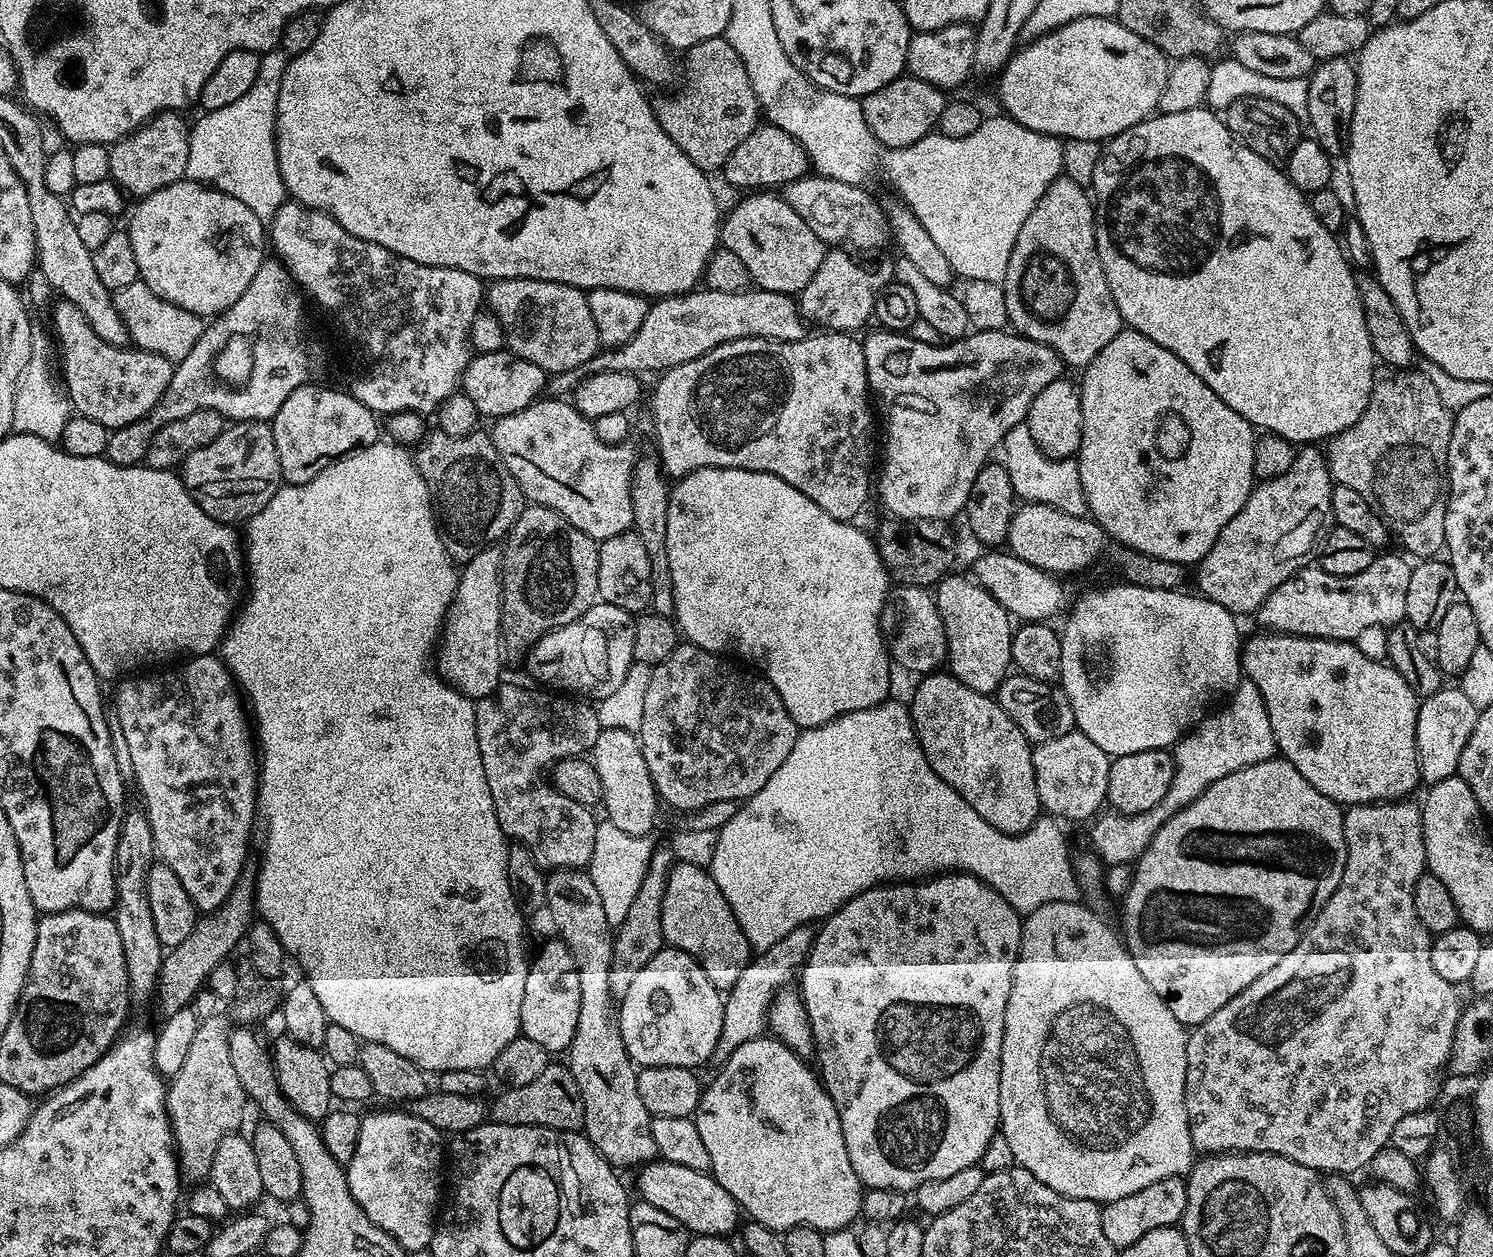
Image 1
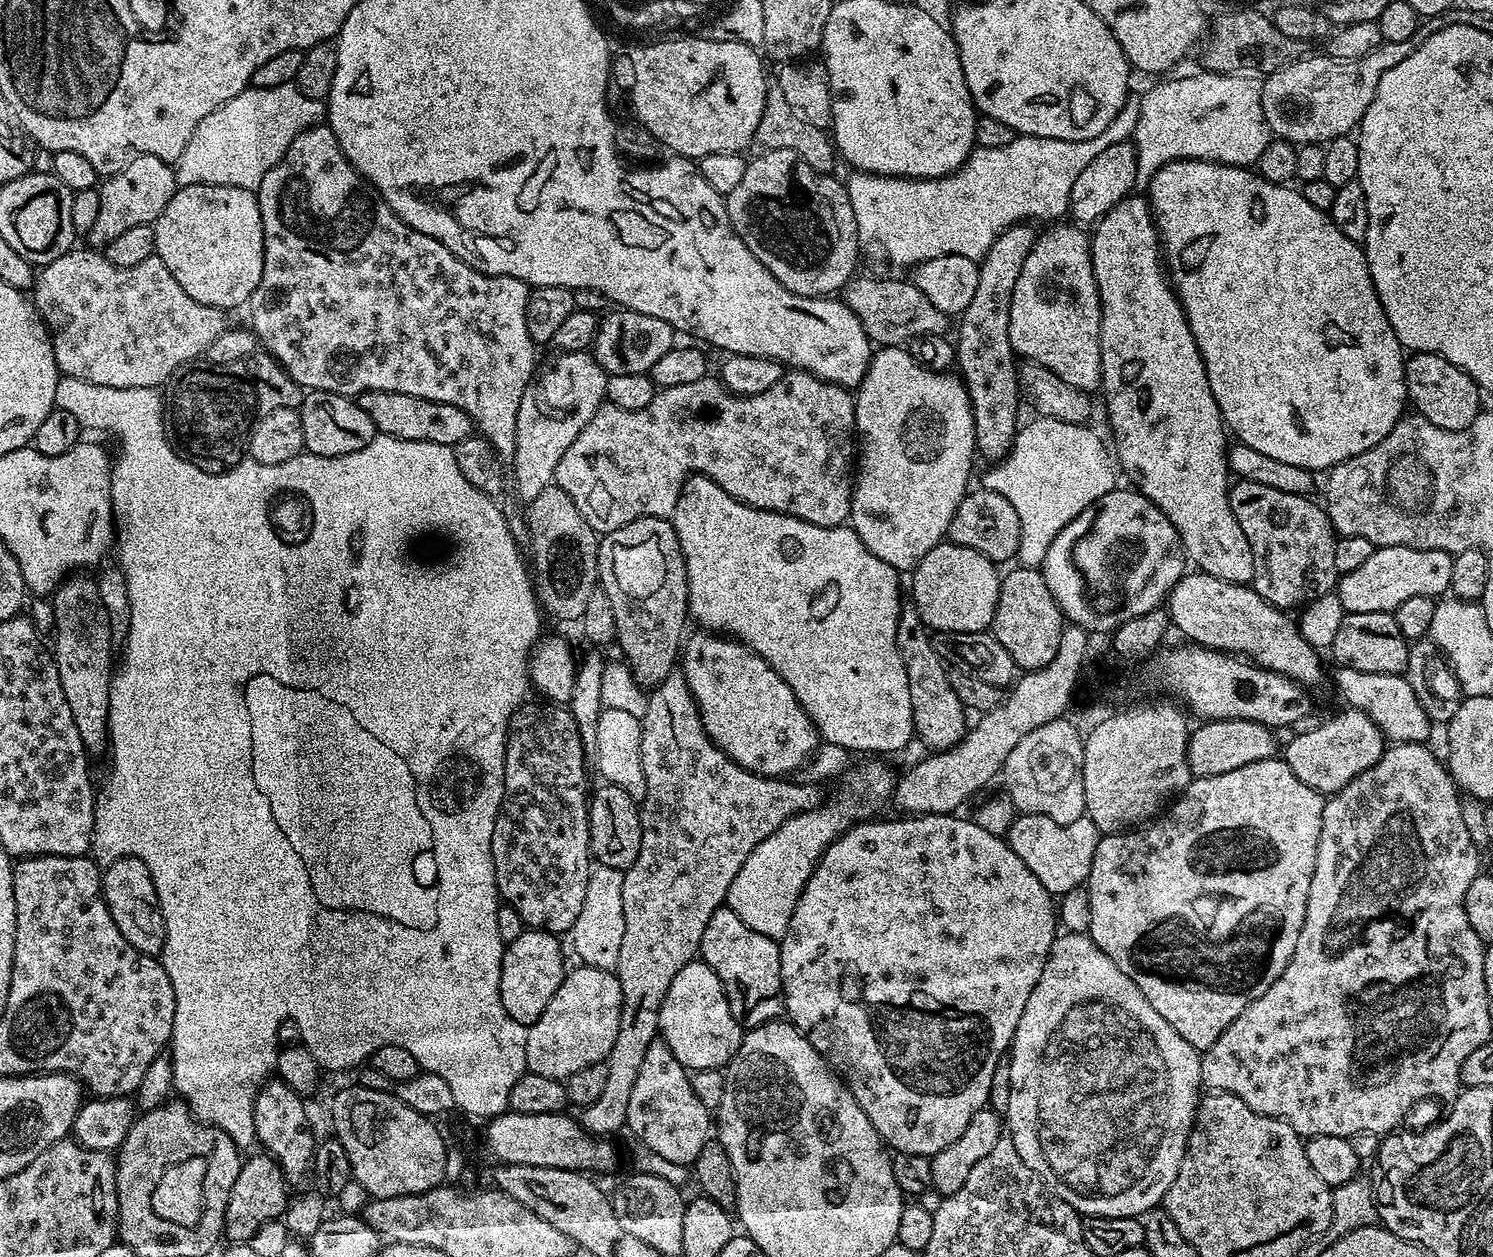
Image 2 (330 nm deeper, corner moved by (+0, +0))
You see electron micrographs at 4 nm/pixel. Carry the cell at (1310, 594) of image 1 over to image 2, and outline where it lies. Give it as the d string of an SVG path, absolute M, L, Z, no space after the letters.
M1410 546L1377 547L1376 552L1370 554L1370 559L1358 566L1358 570L1350 570L1339 577L1334 591L1340 597L1345 613L1395 613L1396 608L1410 598L1443 597L1452 587L1452 558L1453 553L1446 550L1418 550Z

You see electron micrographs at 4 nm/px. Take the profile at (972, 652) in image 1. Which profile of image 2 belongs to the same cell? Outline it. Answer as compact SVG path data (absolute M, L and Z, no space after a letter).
M941 542L910 573L911 603L916 605L918 614L922 614L922 622L933 633L991 629L1002 579L1001 573L996 573L996 568L994 561L978 554L978 550Z

